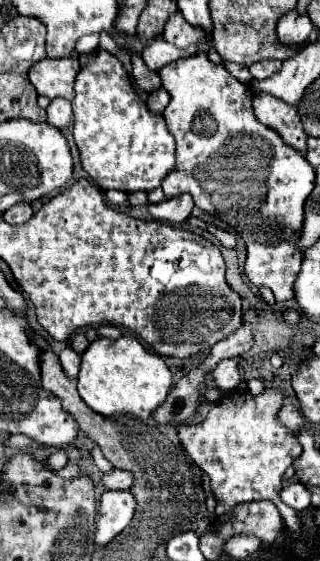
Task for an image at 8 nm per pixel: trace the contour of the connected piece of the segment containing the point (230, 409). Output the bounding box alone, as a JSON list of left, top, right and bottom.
[179,388,303,542]

